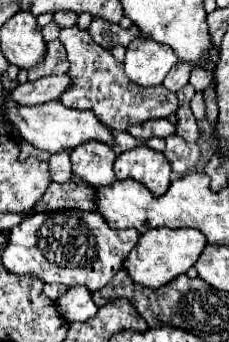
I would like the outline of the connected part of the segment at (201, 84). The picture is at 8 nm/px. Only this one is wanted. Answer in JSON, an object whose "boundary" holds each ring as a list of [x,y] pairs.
{"boundary":[[[195,70],[189,78],[189,84],[193,84],[197,92],[203,92],[211,82],[213,82],[213,72],[209,70]]]}

